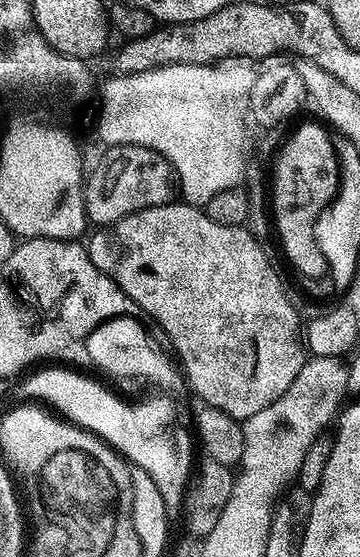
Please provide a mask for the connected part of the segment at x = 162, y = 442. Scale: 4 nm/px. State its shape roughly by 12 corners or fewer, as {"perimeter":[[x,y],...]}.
{"perimeter":[[67,368],[27,398],[94,432],[182,513],[191,440],[170,399],[126,404]]}

